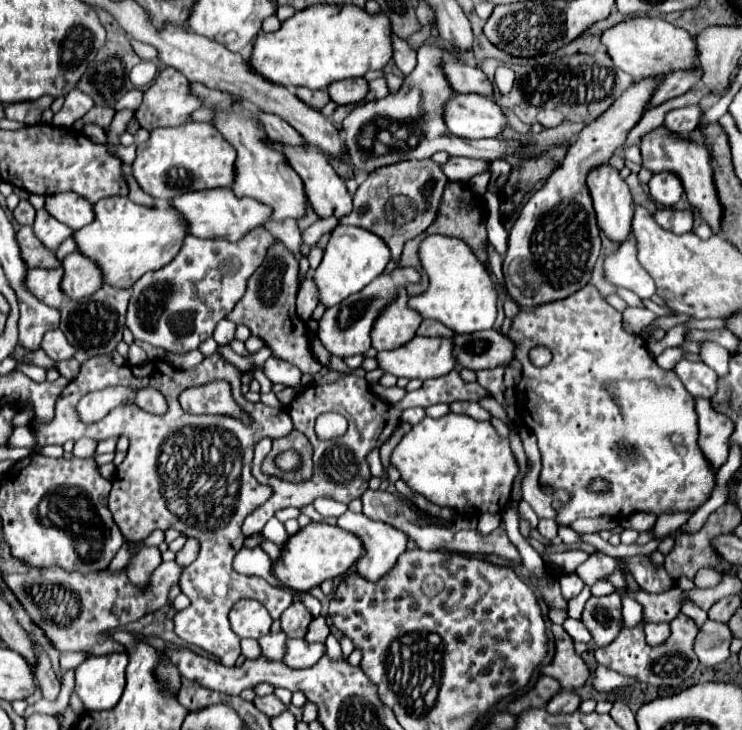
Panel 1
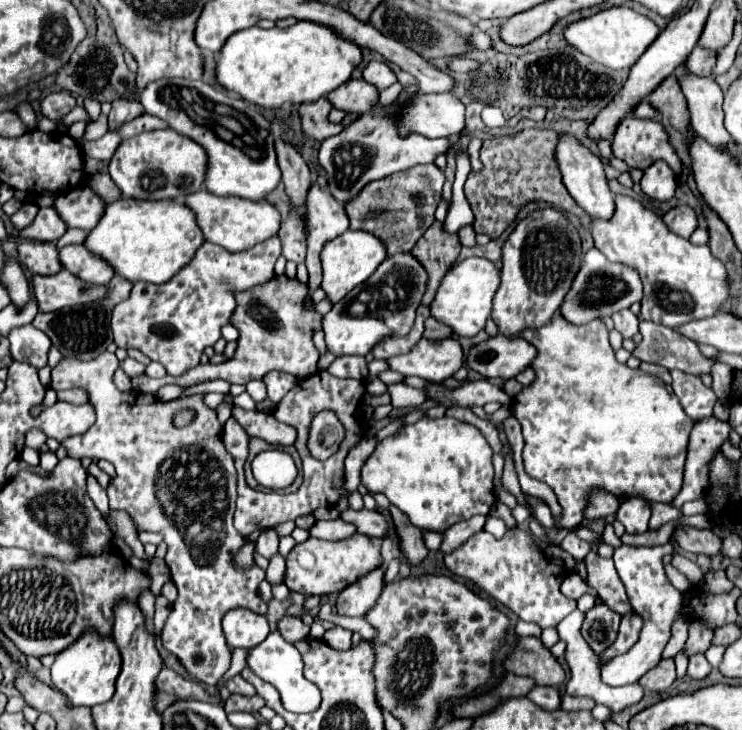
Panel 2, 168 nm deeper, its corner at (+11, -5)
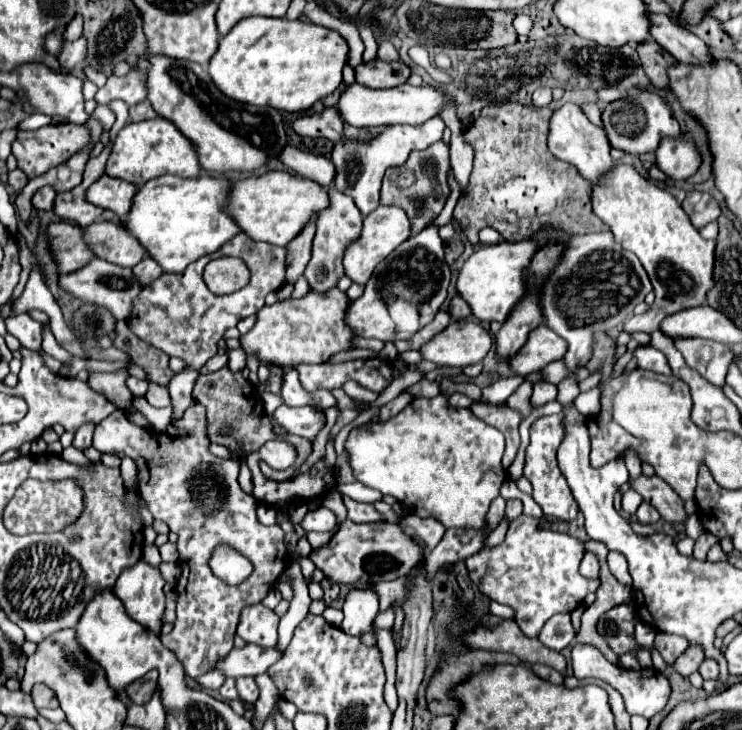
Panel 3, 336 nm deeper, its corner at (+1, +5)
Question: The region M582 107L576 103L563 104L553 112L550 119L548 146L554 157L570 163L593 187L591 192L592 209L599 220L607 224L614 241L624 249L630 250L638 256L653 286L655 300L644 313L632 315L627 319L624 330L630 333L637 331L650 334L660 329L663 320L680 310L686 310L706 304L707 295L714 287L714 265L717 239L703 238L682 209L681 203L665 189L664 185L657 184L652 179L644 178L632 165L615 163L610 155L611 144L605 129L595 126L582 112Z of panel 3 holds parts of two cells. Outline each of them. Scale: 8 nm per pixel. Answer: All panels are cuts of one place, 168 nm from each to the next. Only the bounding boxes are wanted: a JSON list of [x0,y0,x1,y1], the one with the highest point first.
[[548,103,615,187],[591,163,717,334]]

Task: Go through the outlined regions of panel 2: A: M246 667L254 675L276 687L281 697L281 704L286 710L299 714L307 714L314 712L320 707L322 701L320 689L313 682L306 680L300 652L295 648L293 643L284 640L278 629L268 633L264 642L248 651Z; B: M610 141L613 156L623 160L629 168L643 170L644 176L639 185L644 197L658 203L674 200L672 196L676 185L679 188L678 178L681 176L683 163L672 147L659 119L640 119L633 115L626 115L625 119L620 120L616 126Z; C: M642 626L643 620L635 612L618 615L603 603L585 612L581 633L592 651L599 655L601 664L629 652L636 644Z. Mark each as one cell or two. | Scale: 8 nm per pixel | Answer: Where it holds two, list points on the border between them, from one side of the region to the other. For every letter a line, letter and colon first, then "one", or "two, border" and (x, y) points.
A: one
B: two, border (643, 171), (651, 163), (661, 159), (677, 178)
C: two, border (621, 615), (614, 641), (599, 655)

